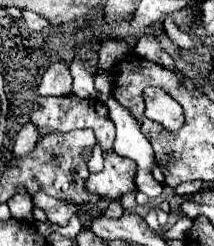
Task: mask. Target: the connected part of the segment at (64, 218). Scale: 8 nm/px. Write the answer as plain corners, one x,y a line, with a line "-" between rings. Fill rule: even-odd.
45,193
33,195
33,205
39,207
39,209
43,209
47,213
49,221
57,223
57,225
67,225
67,221
79,213
77,205
71,205
71,203
47,197

